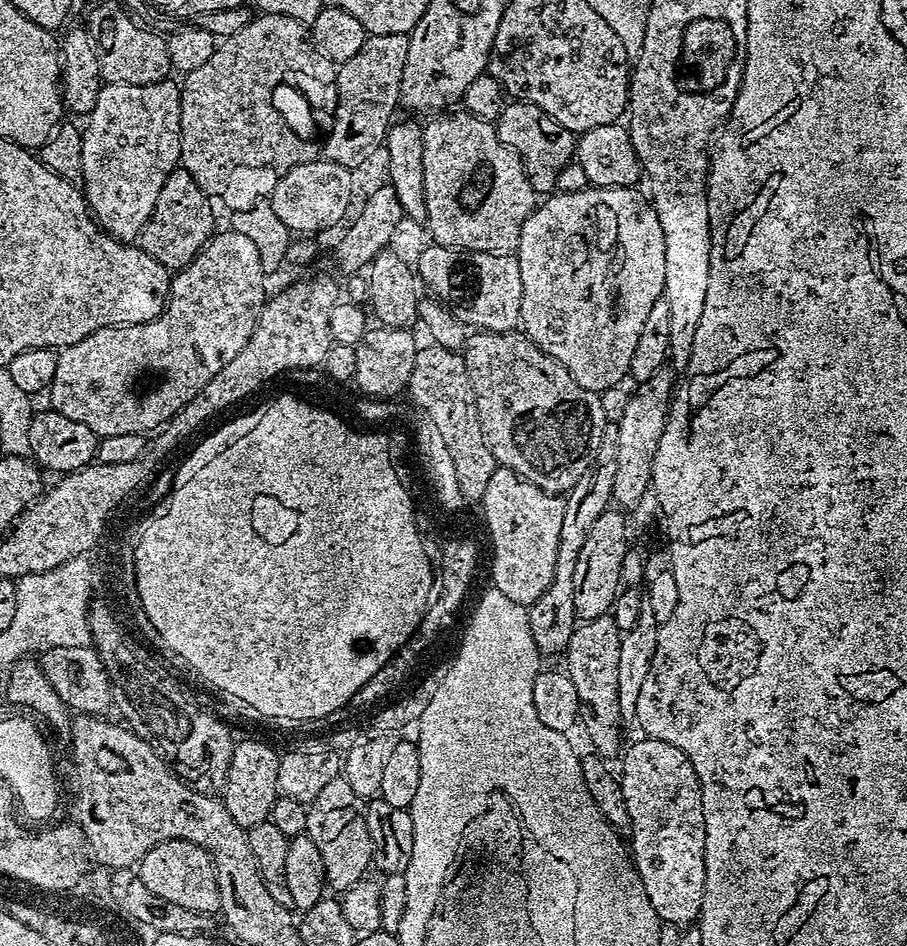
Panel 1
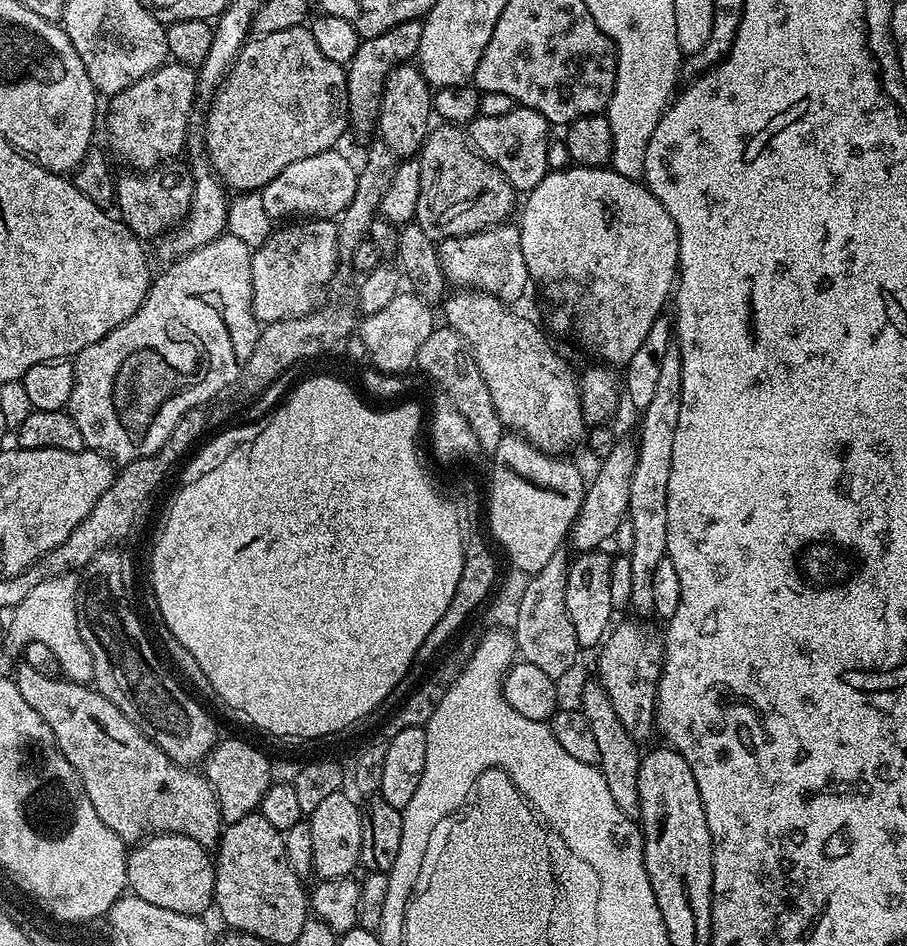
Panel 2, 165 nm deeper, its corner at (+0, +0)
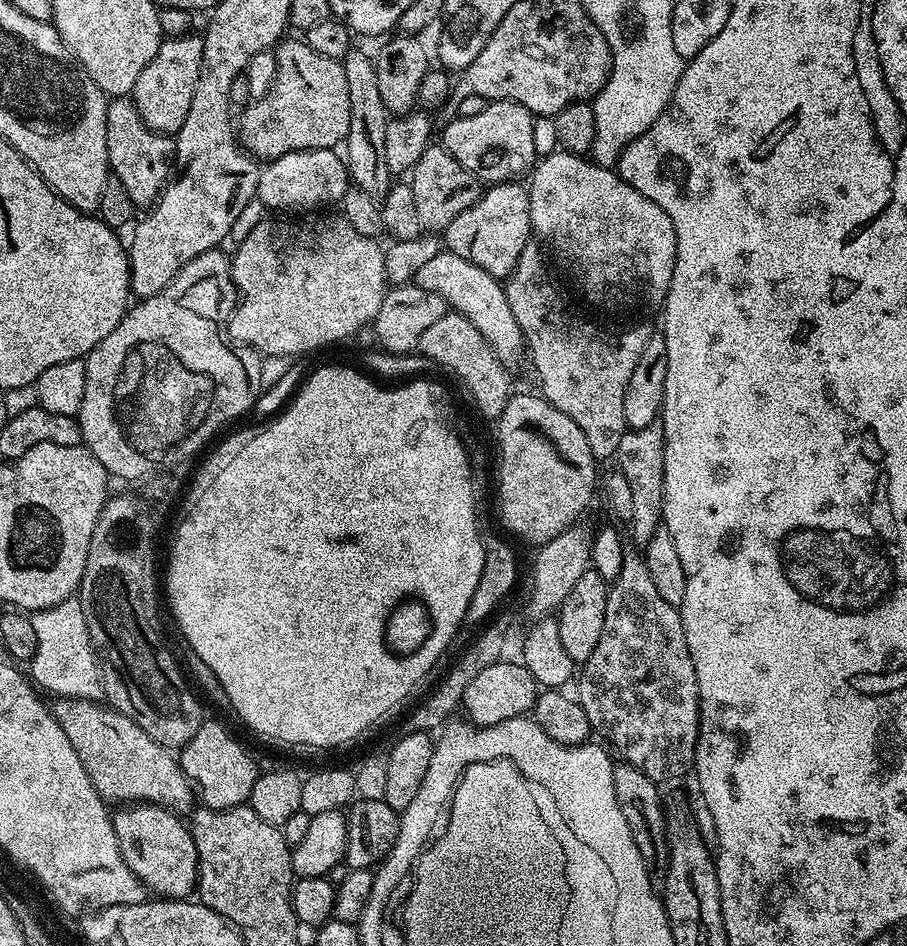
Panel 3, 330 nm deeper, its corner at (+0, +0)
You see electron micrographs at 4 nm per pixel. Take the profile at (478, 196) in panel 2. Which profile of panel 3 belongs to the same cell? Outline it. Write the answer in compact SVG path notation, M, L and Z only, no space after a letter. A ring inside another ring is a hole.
M429 146L421 154L412 167L410 183L414 190L414 202L418 206L420 226L424 230L448 228L458 214L477 204L482 195L481 181L467 172L443 146Z

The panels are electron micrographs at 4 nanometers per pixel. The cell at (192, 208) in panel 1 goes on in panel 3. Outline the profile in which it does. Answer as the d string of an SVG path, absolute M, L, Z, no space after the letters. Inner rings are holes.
M118 96L108 101L106 150L111 175L116 176L118 182L122 182L126 194L130 194L130 202L137 209L151 209L170 179L168 164L170 168L170 157L174 152L173 137L152 131L144 124L135 103L128 96Z

